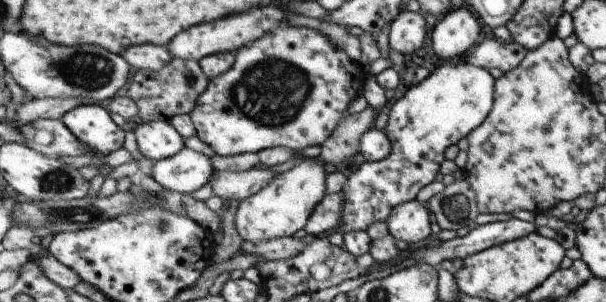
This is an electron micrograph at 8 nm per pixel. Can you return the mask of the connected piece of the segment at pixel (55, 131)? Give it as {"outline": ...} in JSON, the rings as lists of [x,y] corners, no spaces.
{"outline":[[[38,119],[23,125],[19,131],[25,144],[52,158],[95,154],[75,137],[63,120]]]}

